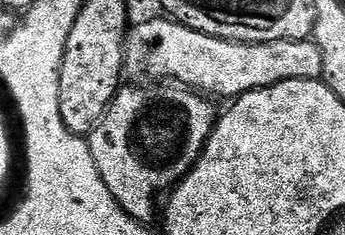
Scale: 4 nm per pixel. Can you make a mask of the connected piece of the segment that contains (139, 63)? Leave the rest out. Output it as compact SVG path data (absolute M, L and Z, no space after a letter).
M159 16L160 18L154 18L146 22L136 25L129 31L128 39L125 42L125 73L130 76L136 76L138 78L146 76L148 78L168 78L164 80L175 80L179 85L187 86L196 92L203 92L205 95L212 96L211 94L217 94L220 98L228 98L227 100L235 100L240 97L241 94L248 94L252 90L261 90L267 86L273 86L279 82L285 82L286 80L310 80L311 78L319 79L324 72L324 61L322 60L322 52L317 48L315 41L312 40L274 40L273 42L227 42L221 38L215 38L209 34L203 34L198 32L194 28L189 26L183 26L178 21L175 21L167 16Z

